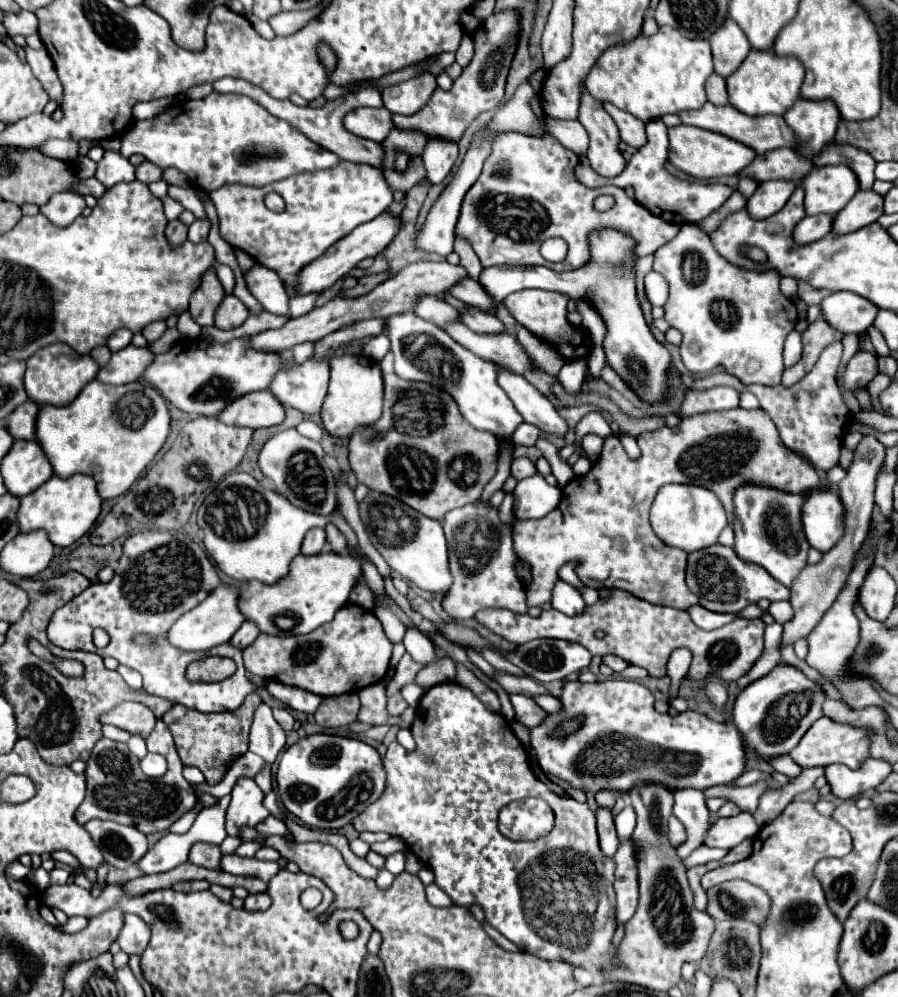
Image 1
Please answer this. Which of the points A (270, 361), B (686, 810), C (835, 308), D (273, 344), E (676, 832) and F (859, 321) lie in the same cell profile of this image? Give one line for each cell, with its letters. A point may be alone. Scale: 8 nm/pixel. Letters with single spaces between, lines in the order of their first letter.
A
B
C F
D
E

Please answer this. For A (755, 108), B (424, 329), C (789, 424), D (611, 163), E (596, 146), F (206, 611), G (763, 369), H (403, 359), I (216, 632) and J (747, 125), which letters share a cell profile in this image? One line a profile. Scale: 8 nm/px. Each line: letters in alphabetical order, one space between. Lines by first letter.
A
B H
C
D E
F I
G
J

